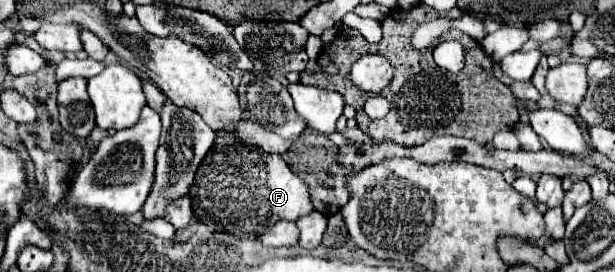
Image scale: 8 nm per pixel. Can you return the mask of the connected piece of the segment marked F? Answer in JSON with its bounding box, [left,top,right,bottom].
[190,131,314,239]

